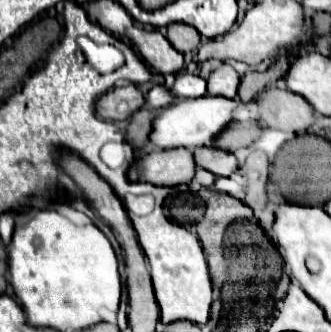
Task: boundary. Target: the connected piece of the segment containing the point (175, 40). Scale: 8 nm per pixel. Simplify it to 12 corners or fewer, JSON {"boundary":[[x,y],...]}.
{"boundary":[[186,23],[166,27],[176,51],[186,53],[200,45],[200,33]]}

